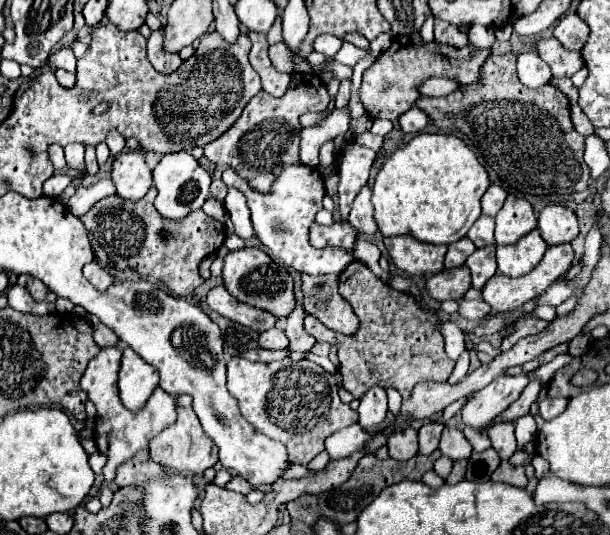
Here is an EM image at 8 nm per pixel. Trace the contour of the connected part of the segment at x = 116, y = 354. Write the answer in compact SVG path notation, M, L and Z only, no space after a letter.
M118 345L100 349L100 353L88 363L88 369L86 369L86 373L82 375L82 381L80 381L80 385L88 393L88 399L98 409L98 415L96 415L98 427L94 431L94 441L98 445L98 451L108 457L108 461L106 461L106 465L102 469L104 481L108 481L108 483L114 479L116 467L120 463L124 463L130 457L134 457L140 449L146 449L148 441L176 419L174 397L168 395L166 391L162 391L160 387L148 399L146 409L142 409L138 413L132 413L132 411L128 411L128 409L124 409L120 405L118 387L116 387L116 383L118 383L118 369L120 369L120 357L122 357L122 349Z

